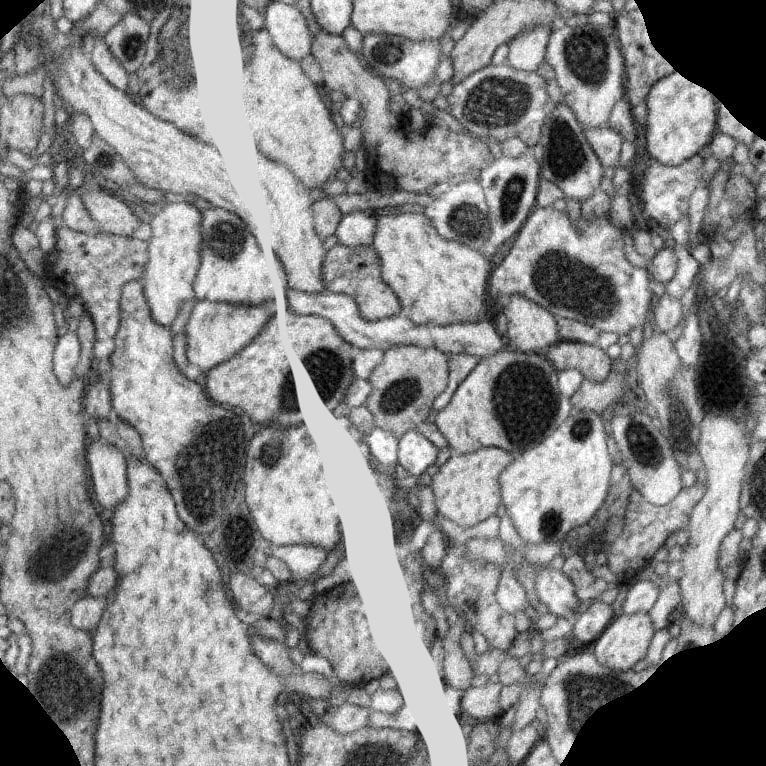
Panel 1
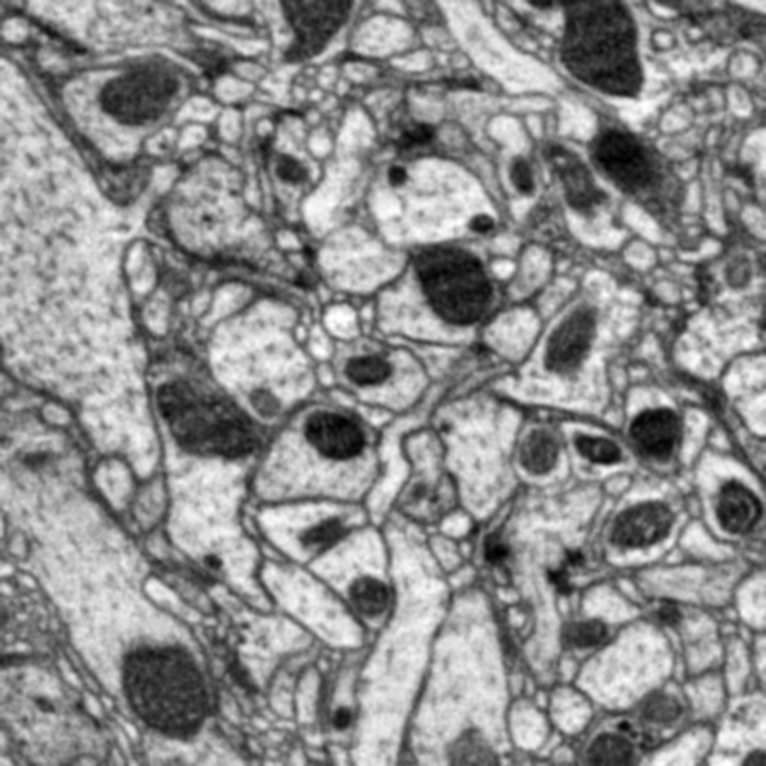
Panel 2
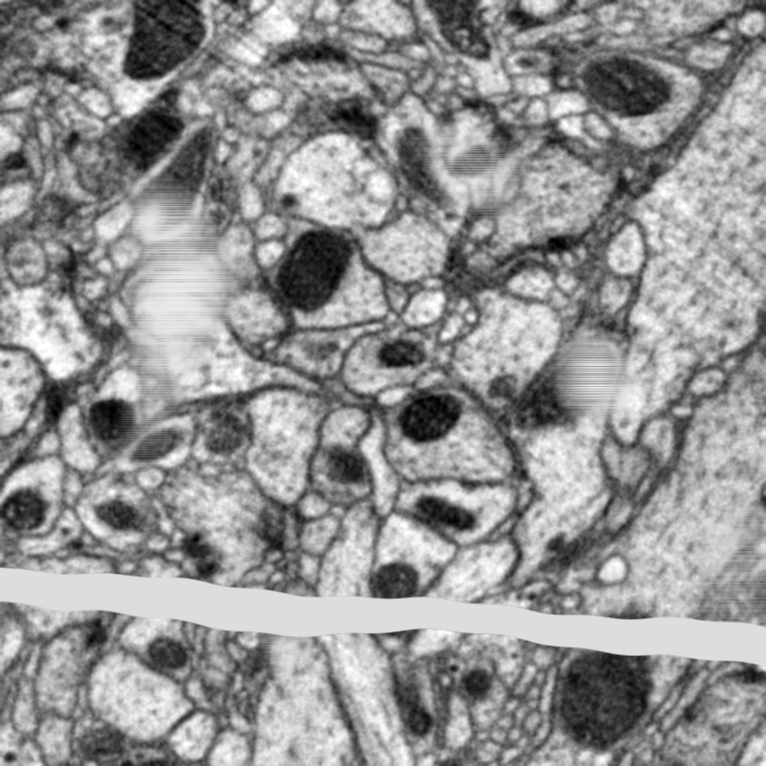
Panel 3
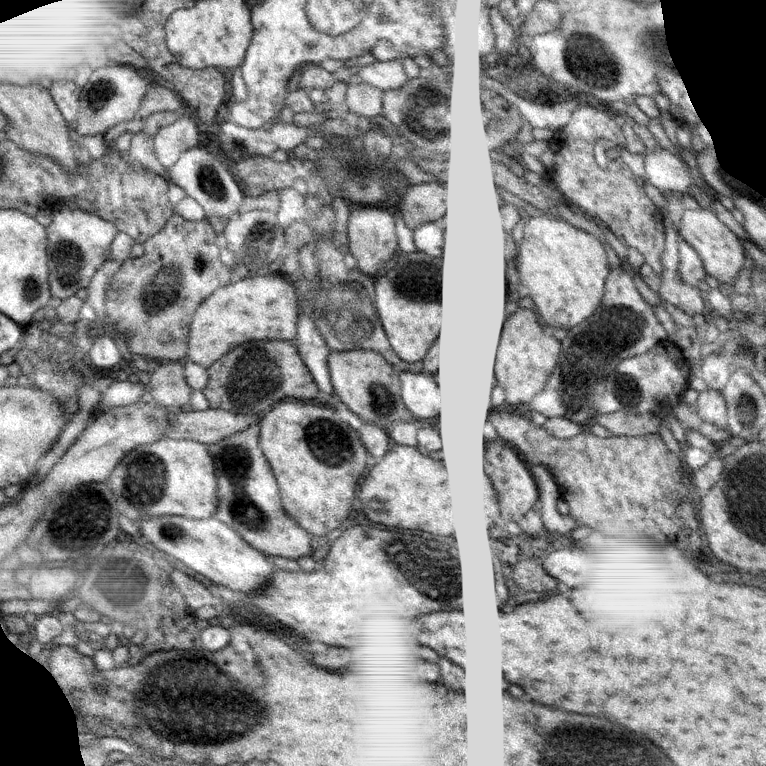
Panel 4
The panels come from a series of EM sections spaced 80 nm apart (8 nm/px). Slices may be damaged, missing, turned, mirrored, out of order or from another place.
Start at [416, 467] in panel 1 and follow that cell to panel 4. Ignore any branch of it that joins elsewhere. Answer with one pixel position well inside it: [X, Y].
[422, 396]

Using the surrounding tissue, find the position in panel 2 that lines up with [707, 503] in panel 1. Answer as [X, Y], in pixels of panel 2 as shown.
[529, 86]

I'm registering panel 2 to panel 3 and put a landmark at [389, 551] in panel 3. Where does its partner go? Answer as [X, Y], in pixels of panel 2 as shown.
[378, 570]

